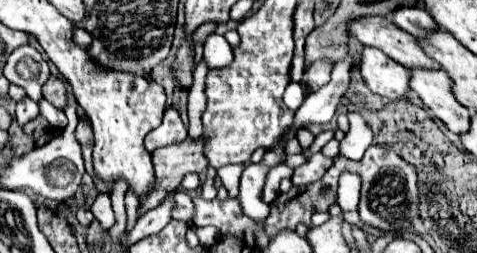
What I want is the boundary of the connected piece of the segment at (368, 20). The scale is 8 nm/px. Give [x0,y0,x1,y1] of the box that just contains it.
[347,17,439,67]

